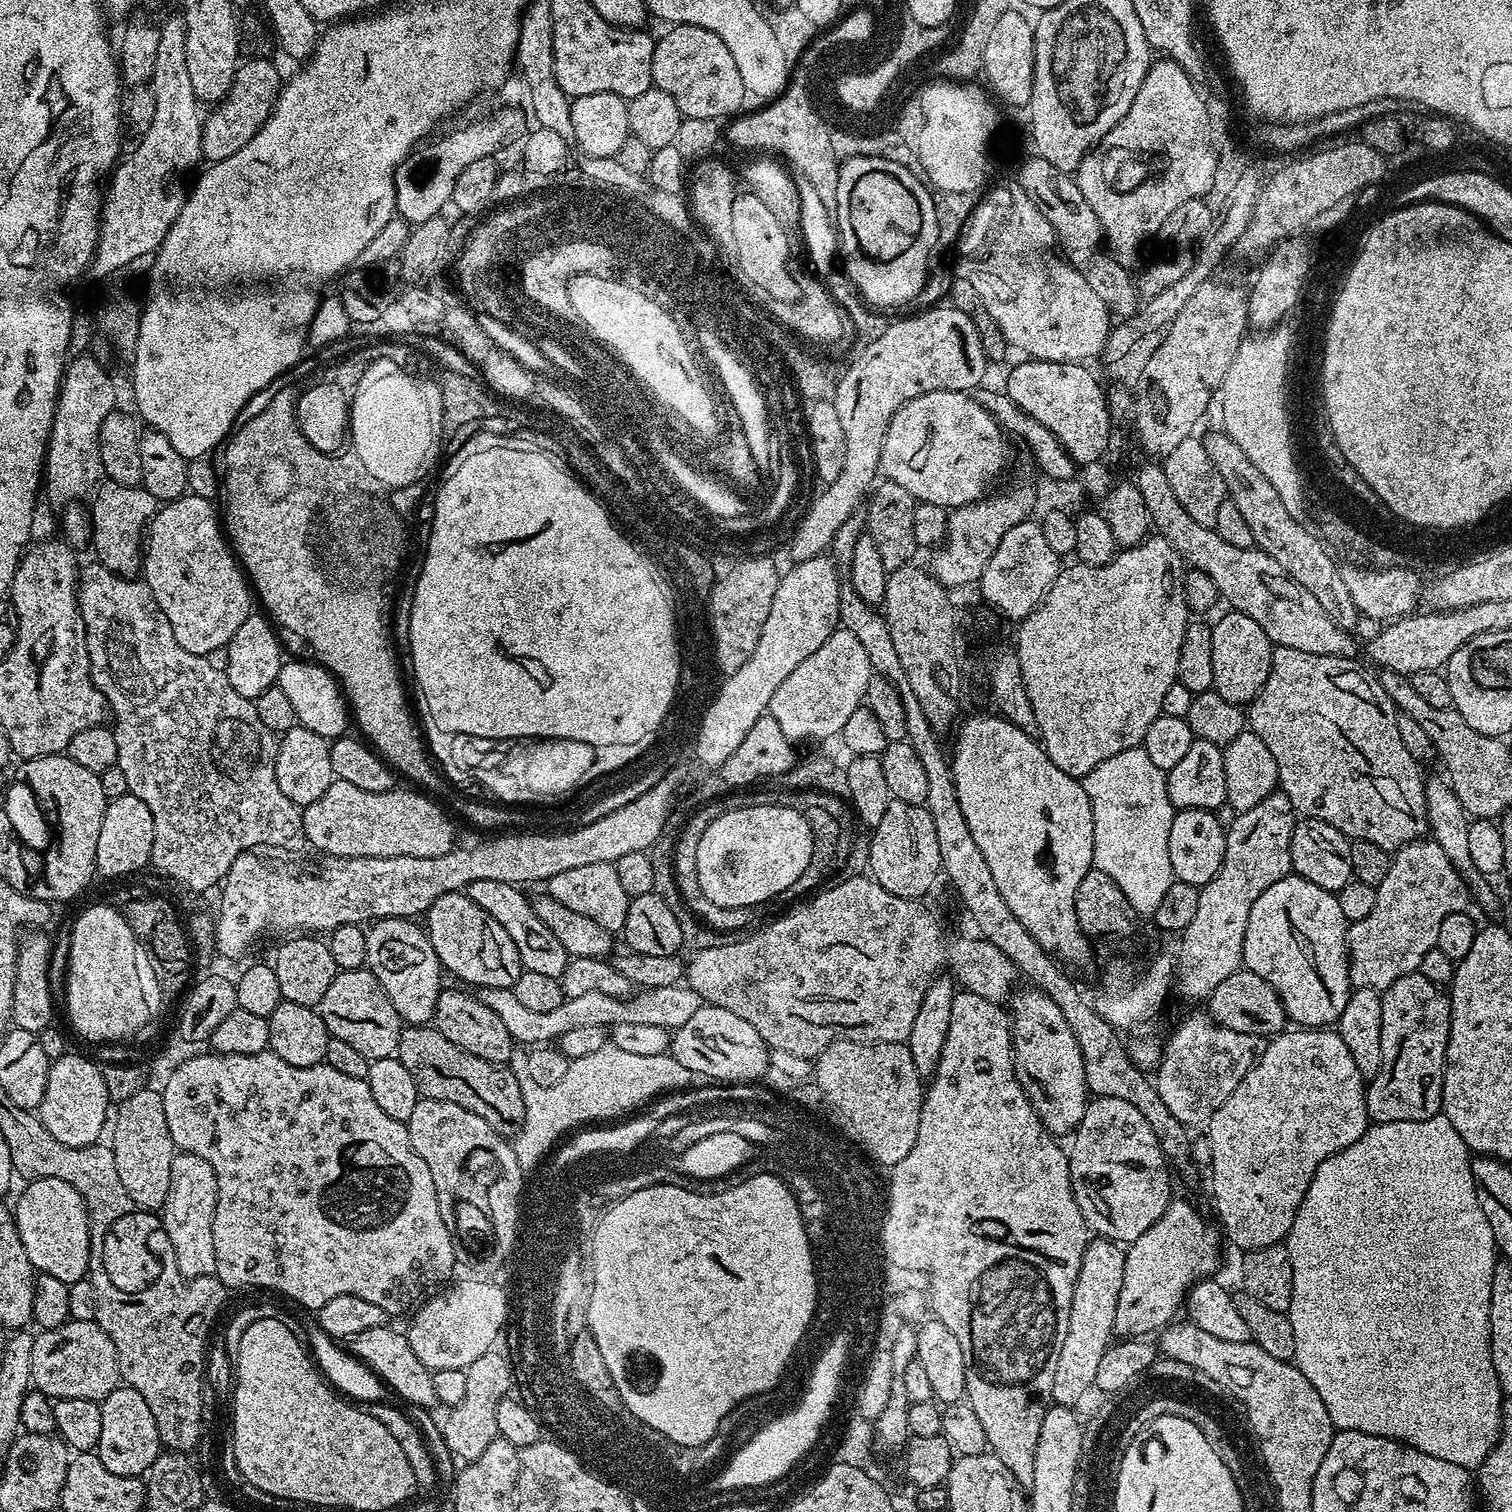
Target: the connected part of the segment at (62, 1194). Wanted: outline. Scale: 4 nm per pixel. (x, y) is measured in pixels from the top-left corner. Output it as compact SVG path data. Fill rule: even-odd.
M62 1178L29 1180L23 1187L20 1197L17 1198L16 1204L14 1203L14 1215L18 1226L18 1238L22 1238L26 1258L30 1258L33 1269L37 1273L50 1274L68 1285L85 1279L89 1275L88 1259L90 1258L88 1207L82 1202L78 1190L74 1190L74 1186L70 1186L70 1182L62 1182Z

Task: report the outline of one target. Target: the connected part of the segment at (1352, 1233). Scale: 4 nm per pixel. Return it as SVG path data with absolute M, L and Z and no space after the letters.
M1443 1114L1422 1122L1382 1122L1369 1126L1354 1146L1346 1146L1346 1150L1326 1158L1326 1162L1314 1170L1314 1178L1310 1178L1302 1206L1298 1206L1298 1214L1294 1214L1286 1247L1290 1266L1294 1266L1294 1294L1290 1294L1287 1310L1294 1330L1294 1363L1302 1374L1306 1374L1306 1382L1318 1390L1318 1398L1322 1398L1326 1405L1326 1414L1330 1414L1333 1429L1342 1432L1358 1430L1390 1438L1422 1454L1430 1454L1430 1458L1442 1458L1442 1462L1454 1462L1454 1466L1469 1470L1479 1469L1500 1439L1502 1423L1500 1383L1494 1370L1488 1337L1490 1282L1498 1263L1498 1253L1494 1230L1486 1214L1482 1214L1482 1206L1478 1206L1472 1160L1466 1142L1458 1138L1458 1130L1450 1126Z

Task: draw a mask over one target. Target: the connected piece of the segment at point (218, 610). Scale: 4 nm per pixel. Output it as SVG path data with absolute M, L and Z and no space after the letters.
M185 494L157 507L146 529L146 547L142 552L142 579L150 586L162 614L166 614L174 638L178 638L178 643L190 650L190 654L207 657L210 650L227 648L230 638L234 638L234 630L254 612L249 581L226 539L218 508L216 510L214 505L206 497Z

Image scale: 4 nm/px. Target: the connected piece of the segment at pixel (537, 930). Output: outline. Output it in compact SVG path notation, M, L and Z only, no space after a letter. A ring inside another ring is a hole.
M490 880L470 882L466 889L470 902L474 902L474 906L482 906L482 910L486 910L486 914L490 914L490 918L494 918L494 922L498 922L502 930L506 930L506 934L510 934L510 942L514 942L518 950L523 971L558 978L566 970L570 959L566 946L562 946L558 938L554 938L554 934L546 927L546 922L542 922L542 918L534 914L531 899L520 892L523 891L517 885Z

